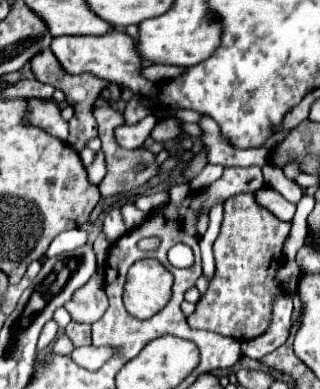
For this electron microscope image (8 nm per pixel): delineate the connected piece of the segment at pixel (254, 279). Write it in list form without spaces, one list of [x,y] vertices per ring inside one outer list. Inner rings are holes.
[[[237,194],[225,200],[221,230],[213,242],[217,272],[209,282],[205,296],[197,302],[197,310],[187,318],[189,326],[229,336],[239,342],[261,336],[271,322],[271,304],[281,292],[277,268],[283,266],[281,250],[289,230],[291,222],[283,222],[261,208],[253,194]]]

